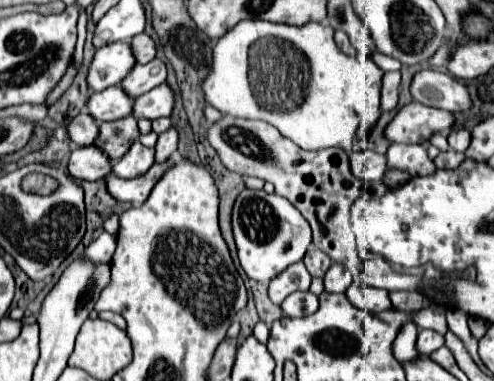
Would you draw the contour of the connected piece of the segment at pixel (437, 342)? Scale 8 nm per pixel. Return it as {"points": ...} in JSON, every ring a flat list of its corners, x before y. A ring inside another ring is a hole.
{"points":[[422,329,418,333,418,341,416,341,416,349,424,355,430,355,432,351,440,349,444,345,444,335,436,333,436,331,430,331,430,329]]}

